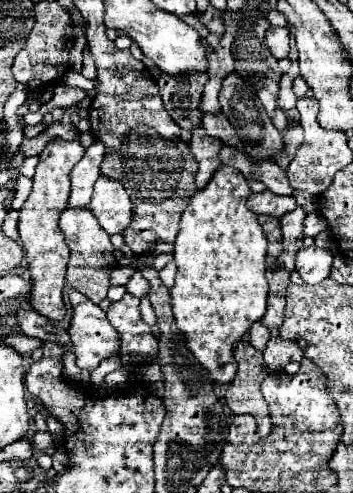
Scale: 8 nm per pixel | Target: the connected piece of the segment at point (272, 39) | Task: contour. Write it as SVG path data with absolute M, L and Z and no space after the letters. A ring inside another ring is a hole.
M271 26L265 34L265 44L269 48L269 52L279 60L279 58L287 58L289 54L289 30L287 28L277 28Z

